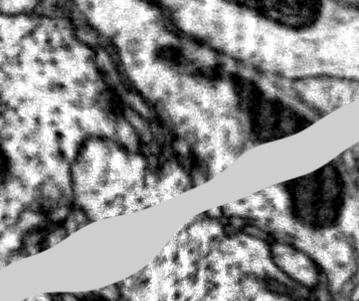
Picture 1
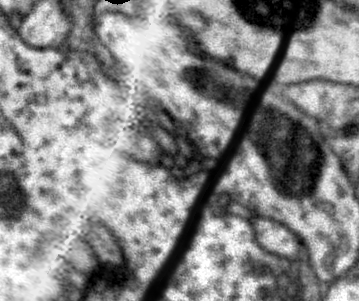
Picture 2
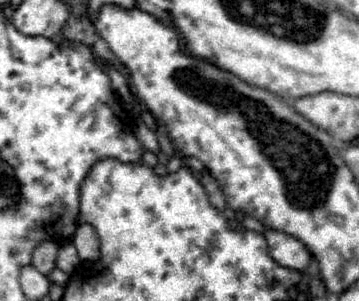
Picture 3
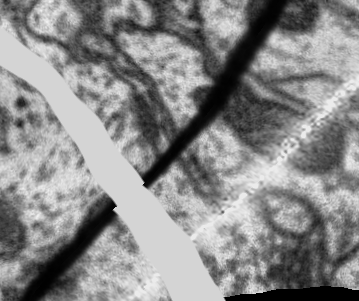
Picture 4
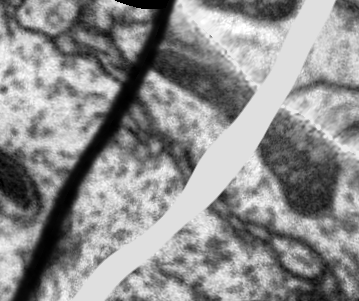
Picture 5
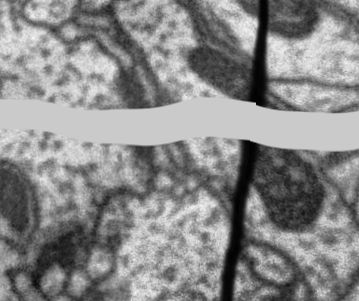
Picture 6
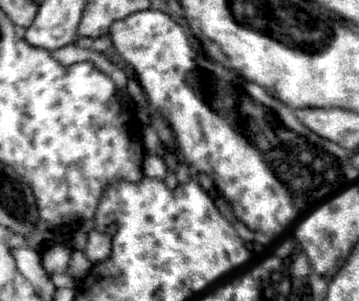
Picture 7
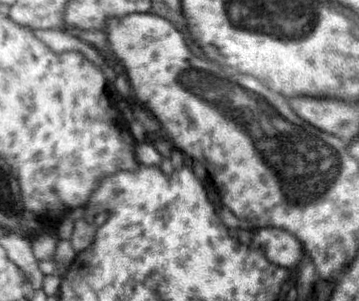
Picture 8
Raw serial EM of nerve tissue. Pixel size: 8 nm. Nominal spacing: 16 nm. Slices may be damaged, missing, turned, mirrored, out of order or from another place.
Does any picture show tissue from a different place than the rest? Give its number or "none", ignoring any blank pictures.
none

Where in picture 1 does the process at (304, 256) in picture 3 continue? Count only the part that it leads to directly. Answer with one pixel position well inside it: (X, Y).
(295, 263)

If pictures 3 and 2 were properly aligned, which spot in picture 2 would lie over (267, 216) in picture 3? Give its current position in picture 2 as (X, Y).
(252, 201)

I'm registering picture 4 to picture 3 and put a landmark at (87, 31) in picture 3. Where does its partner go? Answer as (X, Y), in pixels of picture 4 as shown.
(103, 43)

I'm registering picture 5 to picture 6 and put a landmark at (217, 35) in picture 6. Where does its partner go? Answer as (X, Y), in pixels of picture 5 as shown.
(185, 37)

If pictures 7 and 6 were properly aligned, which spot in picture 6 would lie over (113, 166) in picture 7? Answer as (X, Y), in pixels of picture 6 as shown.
(120, 179)

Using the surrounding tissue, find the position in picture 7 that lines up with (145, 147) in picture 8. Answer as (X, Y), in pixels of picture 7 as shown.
(153, 158)

